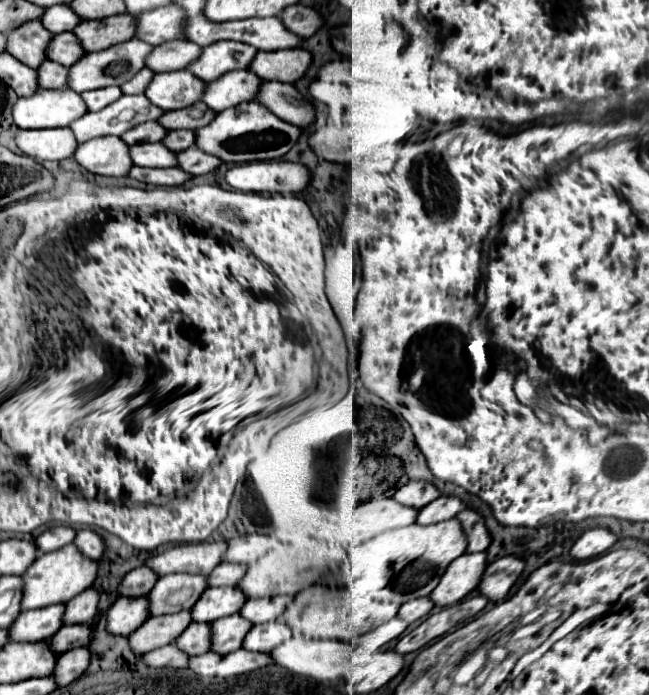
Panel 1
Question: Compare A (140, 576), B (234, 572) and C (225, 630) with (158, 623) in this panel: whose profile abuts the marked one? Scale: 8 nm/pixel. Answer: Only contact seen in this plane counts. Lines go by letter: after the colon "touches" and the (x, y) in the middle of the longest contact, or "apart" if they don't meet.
A: apart
B: apart
C: apart

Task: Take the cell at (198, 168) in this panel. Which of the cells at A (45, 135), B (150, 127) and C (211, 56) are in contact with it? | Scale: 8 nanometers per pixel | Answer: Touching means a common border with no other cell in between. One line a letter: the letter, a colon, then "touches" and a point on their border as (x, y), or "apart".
A: apart
B: apart
C: apart

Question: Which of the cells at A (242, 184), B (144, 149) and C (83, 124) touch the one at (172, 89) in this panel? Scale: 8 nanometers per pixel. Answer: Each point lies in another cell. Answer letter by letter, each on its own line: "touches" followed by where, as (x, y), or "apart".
A: apart
B: apart
C: touches (153, 104)

